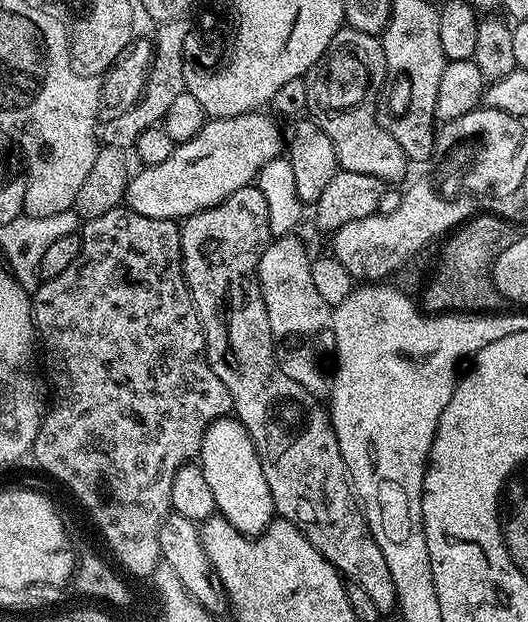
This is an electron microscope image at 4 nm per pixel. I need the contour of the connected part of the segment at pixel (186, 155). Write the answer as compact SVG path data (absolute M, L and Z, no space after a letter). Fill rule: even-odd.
M259 109L227 119L210 119L186 143L179 143L160 165L135 170L126 186L125 206L144 217L181 221L209 207L220 205L236 189L251 186L258 168L284 151L284 131L273 114Z

